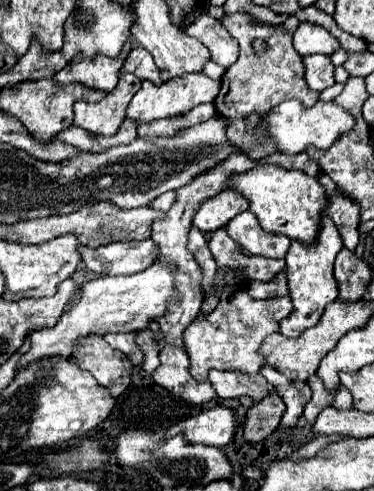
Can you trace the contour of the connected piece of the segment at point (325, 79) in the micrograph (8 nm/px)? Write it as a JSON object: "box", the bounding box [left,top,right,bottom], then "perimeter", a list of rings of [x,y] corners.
{"box":[302,55,334,91],"perimeter":[[[312,55],[312,57],[302,57],[304,61],[304,79],[310,89],[322,91],[334,83],[334,65],[330,57],[324,55]]]}

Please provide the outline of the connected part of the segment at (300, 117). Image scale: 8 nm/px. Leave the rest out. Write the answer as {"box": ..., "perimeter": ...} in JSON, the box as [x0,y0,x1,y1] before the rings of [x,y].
{"box":[248,99,356,153],"perimeter":[[[290,99],[272,109],[264,119],[260,119],[258,115],[252,115],[248,119],[250,129],[266,127],[272,133],[280,153],[300,153],[310,145],[318,149],[330,149],[344,133],[352,131],[354,125],[356,119],[352,117],[352,113],[346,113],[346,109],[340,109],[340,105],[336,105],[334,101],[318,101],[314,107],[304,107],[300,101]]]}

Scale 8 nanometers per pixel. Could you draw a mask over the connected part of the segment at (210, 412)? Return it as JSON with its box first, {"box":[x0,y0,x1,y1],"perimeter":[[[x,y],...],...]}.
{"box":[166,405,236,447],"perimeter":[[[216,405],[212,409],[206,409],[194,417],[188,417],[176,425],[172,425],[166,433],[166,437],[172,437],[176,433],[184,433],[184,439],[188,443],[202,443],[212,447],[224,447],[232,441],[236,427],[236,415],[232,409]]]}

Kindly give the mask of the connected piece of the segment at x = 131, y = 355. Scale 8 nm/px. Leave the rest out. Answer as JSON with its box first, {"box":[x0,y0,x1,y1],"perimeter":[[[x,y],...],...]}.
{"box":[106,333,144,365],"perimeter":[[[118,333],[118,335],[108,335],[106,341],[108,341],[114,349],[122,351],[134,365],[140,365],[142,359],[144,359],[144,353],[142,353],[142,349],[136,345],[136,335],[138,335],[138,333]]]}

